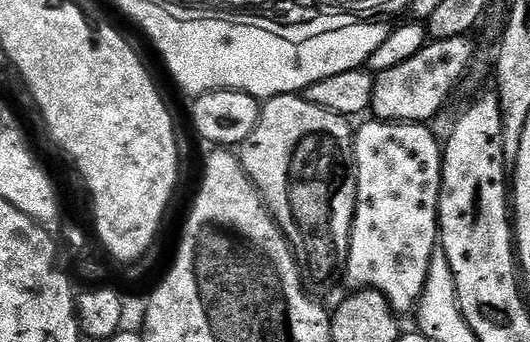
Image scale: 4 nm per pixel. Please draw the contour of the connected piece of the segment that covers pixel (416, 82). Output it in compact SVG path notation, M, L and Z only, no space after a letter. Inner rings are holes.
M462 35L428 42L409 61L393 65L393 69L375 75L375 88L370 114L376 120L389 123L430 124L431 118L447 103L455 86L467 75L475 59L474 38Z

